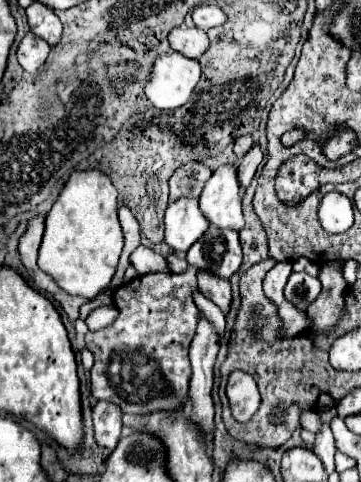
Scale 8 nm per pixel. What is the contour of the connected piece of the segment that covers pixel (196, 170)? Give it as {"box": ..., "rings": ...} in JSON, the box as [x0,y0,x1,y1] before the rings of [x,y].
{"box":[170,162,212,202],"rings":[[[188,162],[180,166],[170,178],[170,202],[178,198],[200,198],[206,180],[212,176],[210,168],[202,162]]]}

